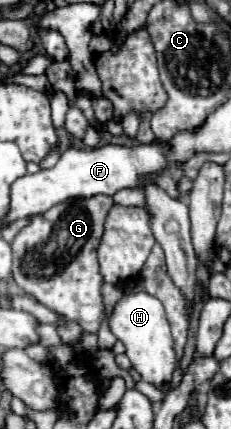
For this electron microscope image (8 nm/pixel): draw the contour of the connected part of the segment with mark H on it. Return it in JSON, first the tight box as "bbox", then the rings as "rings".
{"bbox":[108,292,176,386],"rings":[[[148,292],[124,294],[114,304],[108,326],[110,326],[110,332],[120,342],[124,342],[126,356],[132,360],[132,366],[134,366],[134,370],[140,372],[142,380],[160,386],[162,382],[172,378],[172,372],[176,368],[174,342],[170,336],[170,324],[166,320],[164,306],[156,296],[150,296]]]}

